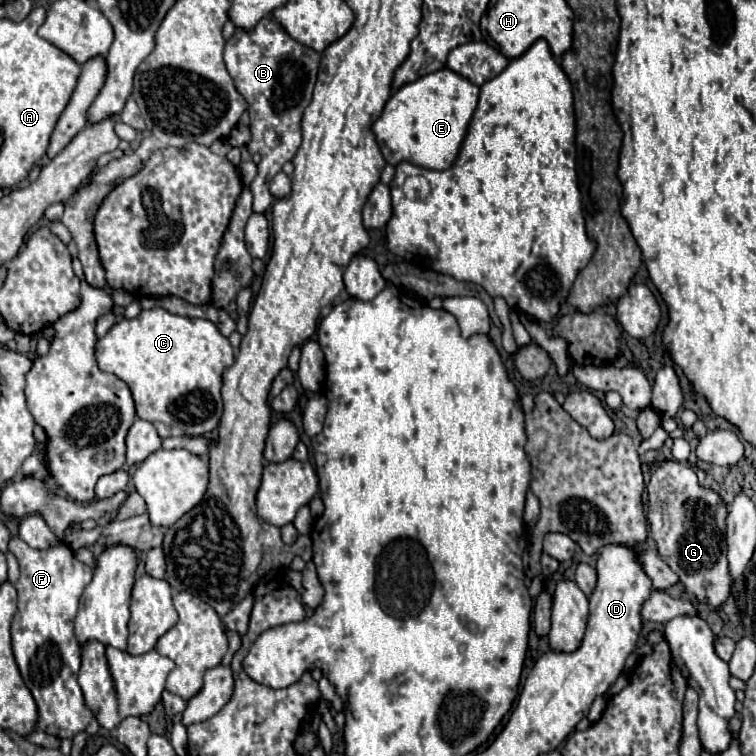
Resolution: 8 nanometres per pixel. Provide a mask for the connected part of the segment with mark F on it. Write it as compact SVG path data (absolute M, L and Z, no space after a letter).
M15 535L9 541L9 551L17 557L21 569L21 577L15 583L19 593L19 611L11 623L13 655L23 681L37 703L37 729L59 739L73 739L77 733L85 731L93 717L83 703L83 693L77 683L81 647L79 643L75 647L73 635L73 619L79 597L87 583L91 583L93 569L81 563L63 541L47 551L37 551Z

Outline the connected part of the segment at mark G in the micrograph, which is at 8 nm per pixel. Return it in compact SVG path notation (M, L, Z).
M647 451L641 461L653 467L651 481L647 485L649 511L647 519L651 523L651 533L657 543L661 559L679 575L687 593L695 595L709 611L717 611L727 601L731 579L727 571L727 543L725 543L725 501L711 489L697 483L697 475L691 467L665 461L657 451Z

